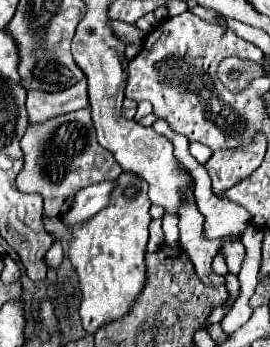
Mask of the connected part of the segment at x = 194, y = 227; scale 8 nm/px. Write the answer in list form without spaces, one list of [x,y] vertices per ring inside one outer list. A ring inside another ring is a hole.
[[[191,192],[187,194],[187,204],[179,212],[179,230],[181,230],[179,244],[189,254],[199,280],[205,286],[225,284],[225,276],[213,274],[211,262],[217,256],[223,240],[239,238],[239,236],[227,236],[227,238],[219,238],[219,240],[205,240],[203,238],[203,214],[197,210]]]

